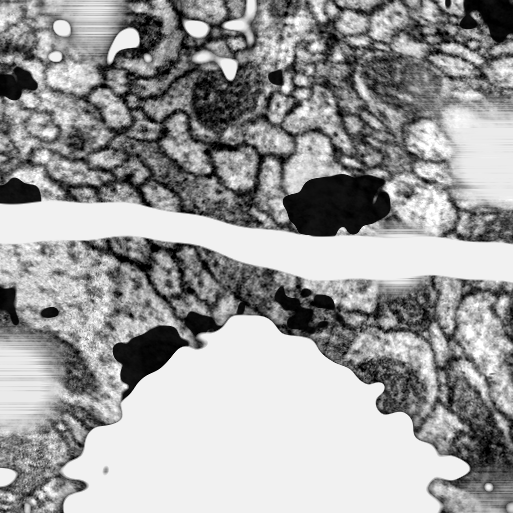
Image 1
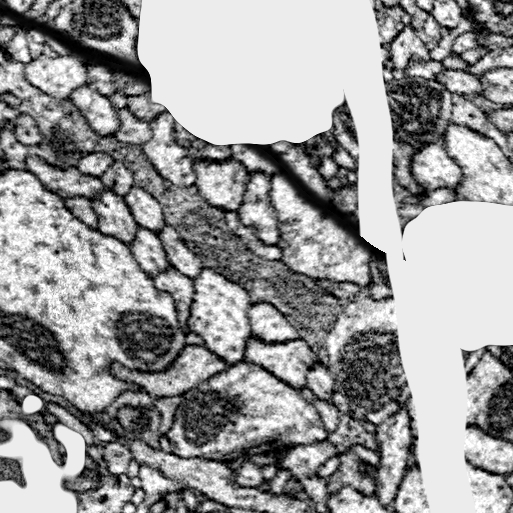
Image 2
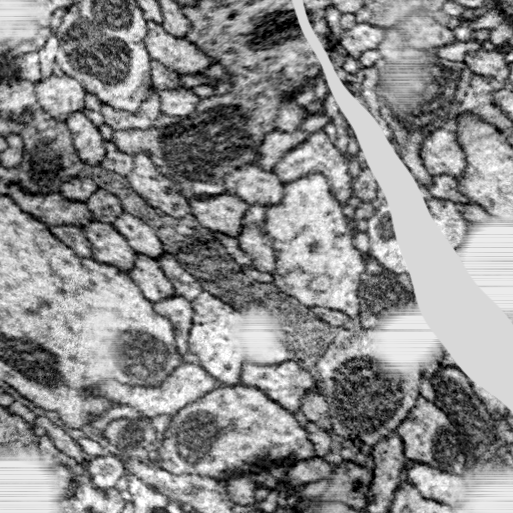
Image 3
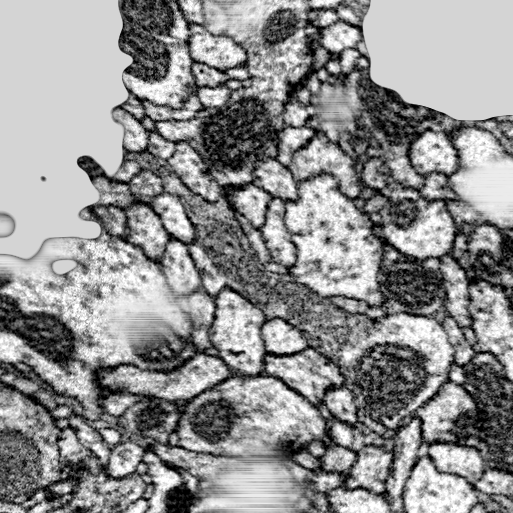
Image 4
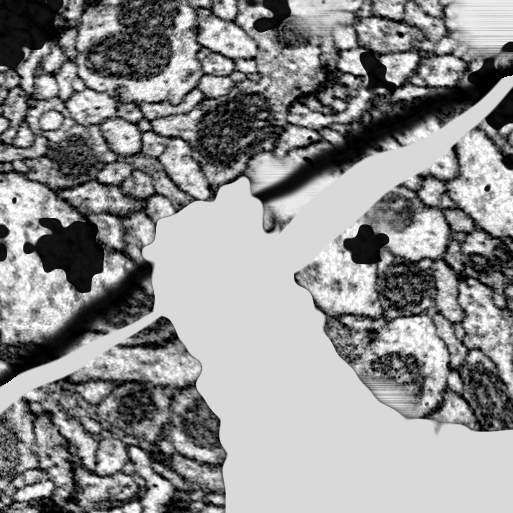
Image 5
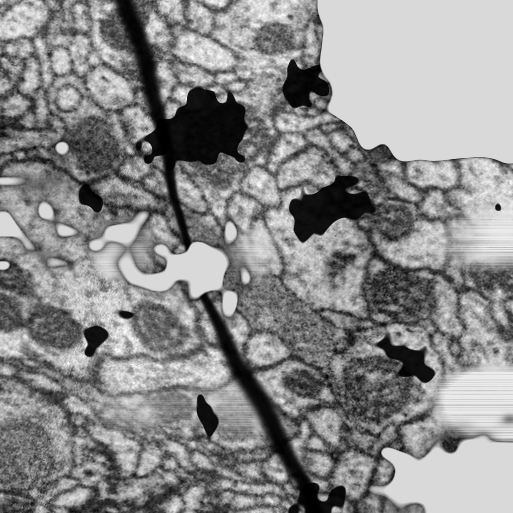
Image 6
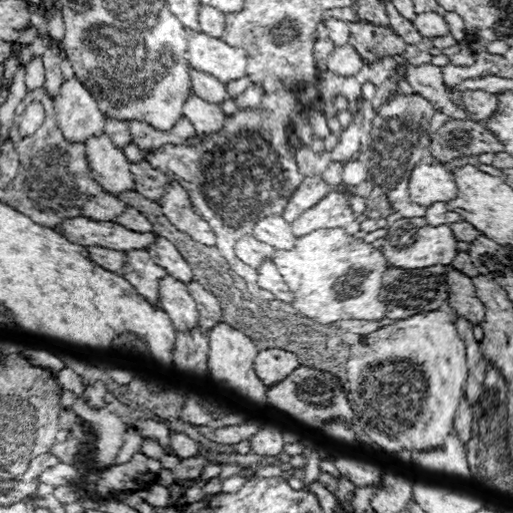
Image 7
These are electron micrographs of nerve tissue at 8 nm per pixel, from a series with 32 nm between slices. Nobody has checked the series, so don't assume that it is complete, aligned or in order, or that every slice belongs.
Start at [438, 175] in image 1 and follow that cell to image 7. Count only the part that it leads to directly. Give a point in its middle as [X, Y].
[436, 214]

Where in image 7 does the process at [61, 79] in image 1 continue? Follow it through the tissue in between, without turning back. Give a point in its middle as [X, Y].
[77, 109]

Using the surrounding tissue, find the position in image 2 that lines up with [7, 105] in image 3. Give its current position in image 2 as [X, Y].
[6, 89]

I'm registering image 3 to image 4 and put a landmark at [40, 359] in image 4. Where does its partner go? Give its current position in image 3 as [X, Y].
[19, 377]

